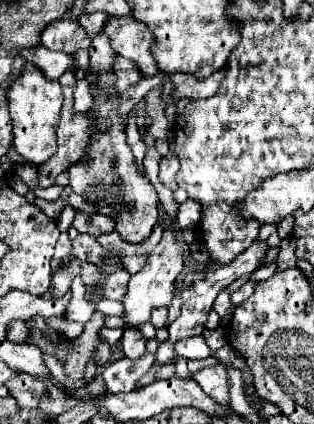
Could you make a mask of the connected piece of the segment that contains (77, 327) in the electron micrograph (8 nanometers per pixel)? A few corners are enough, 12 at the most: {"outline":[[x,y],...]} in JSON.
{"outline":[[48,318],[54,330],[68,338],[79,336],[83,324]]}

